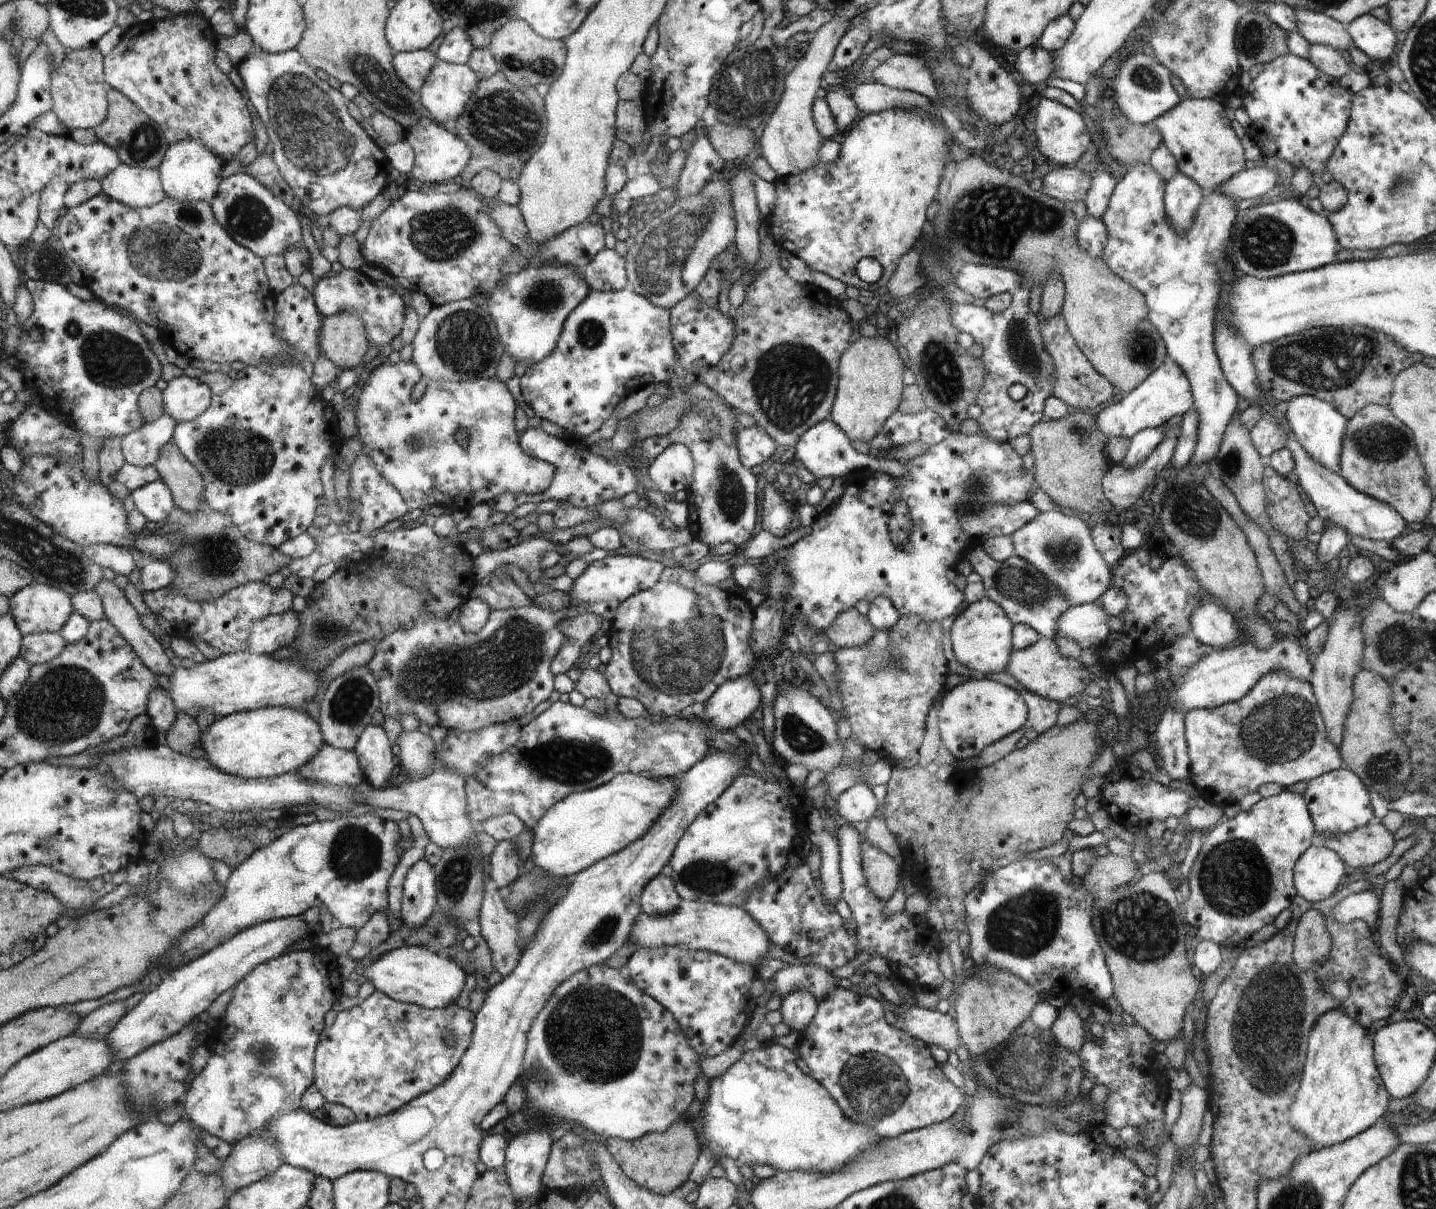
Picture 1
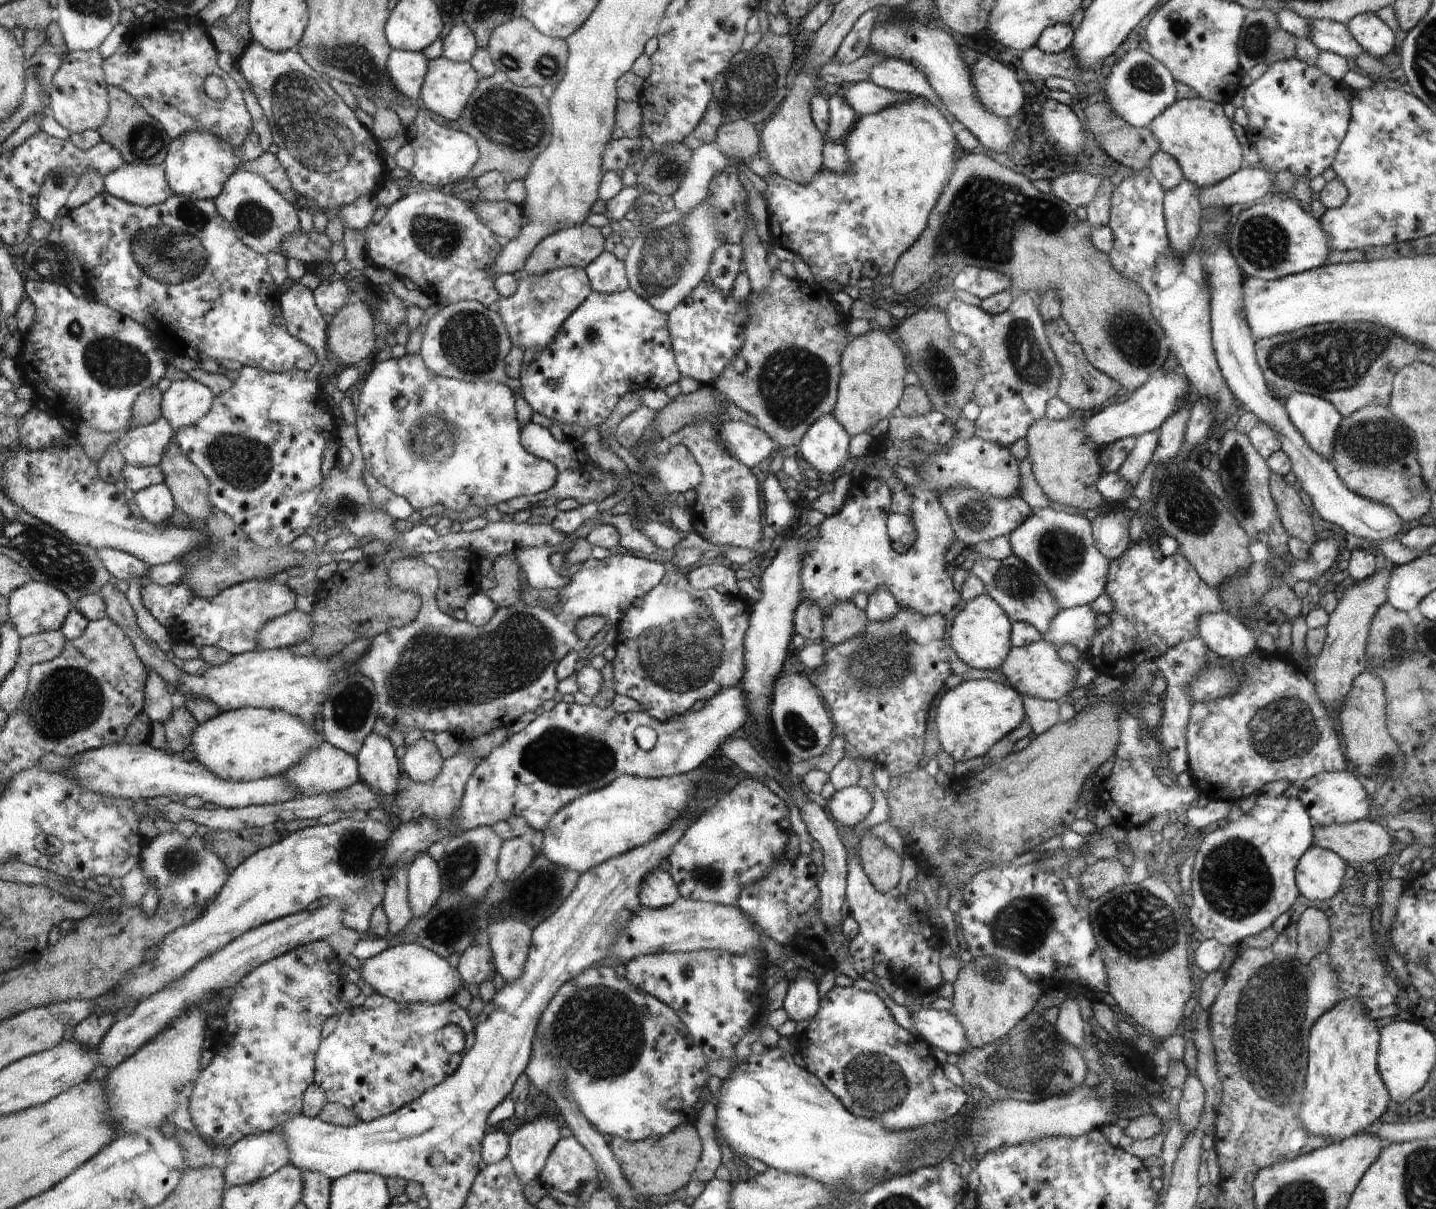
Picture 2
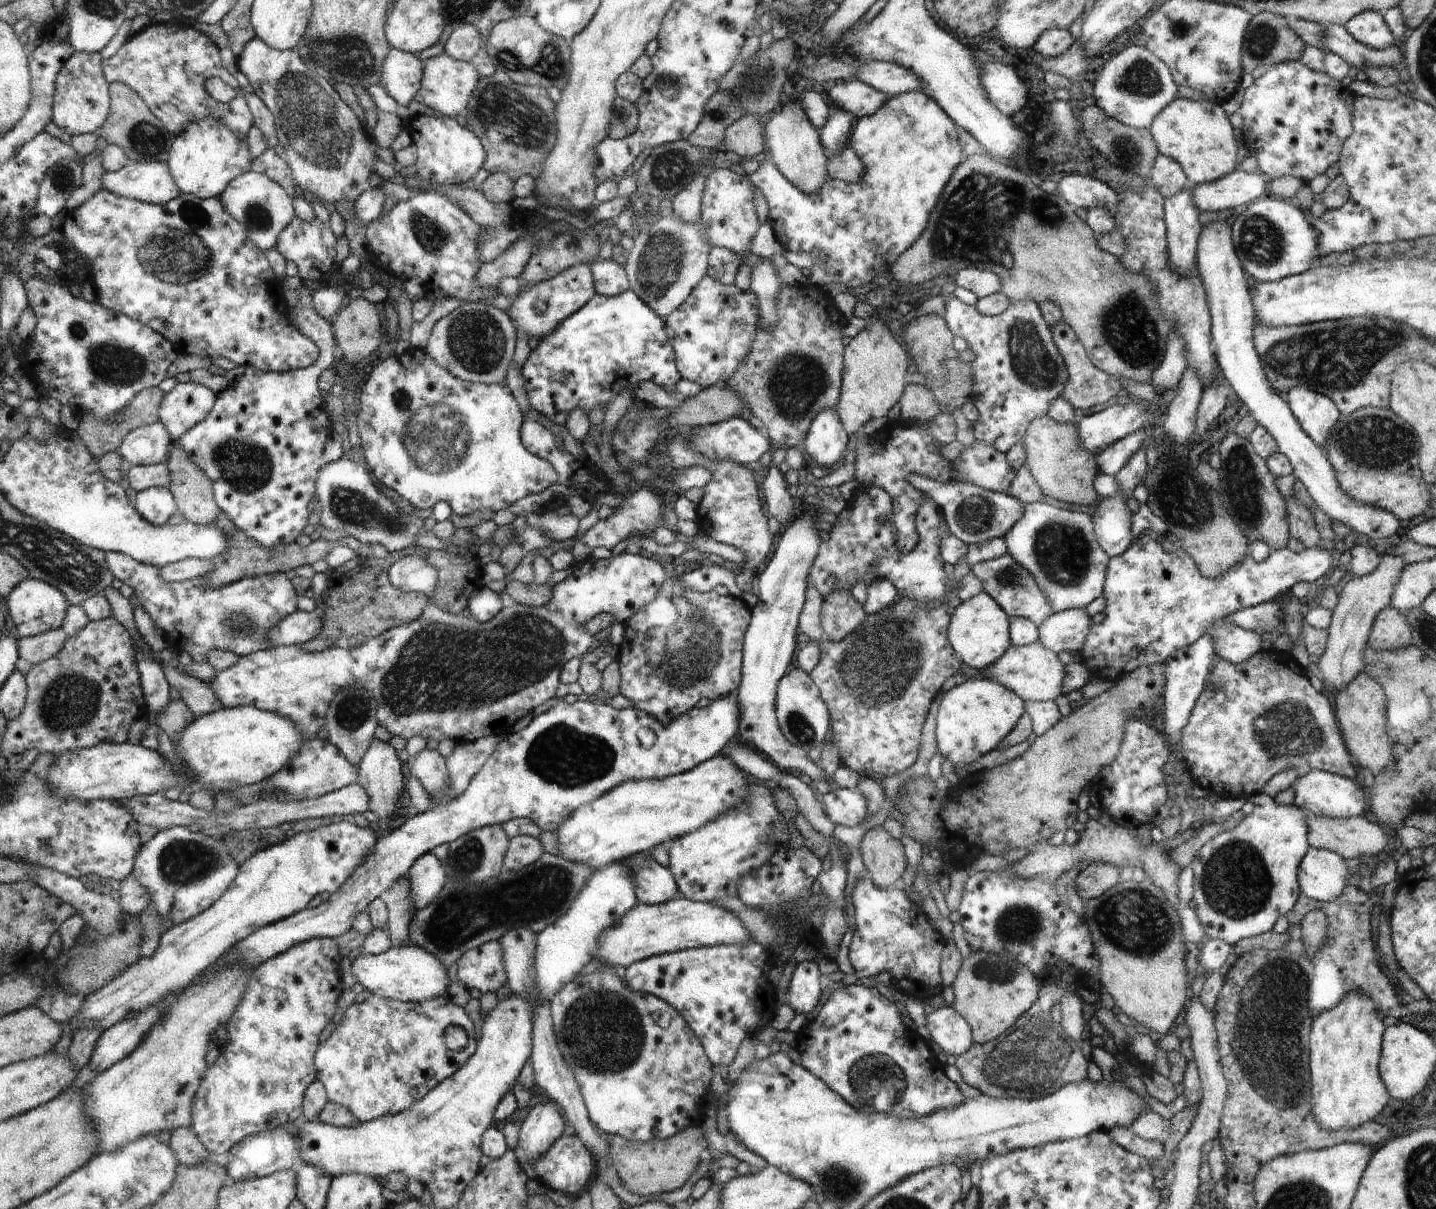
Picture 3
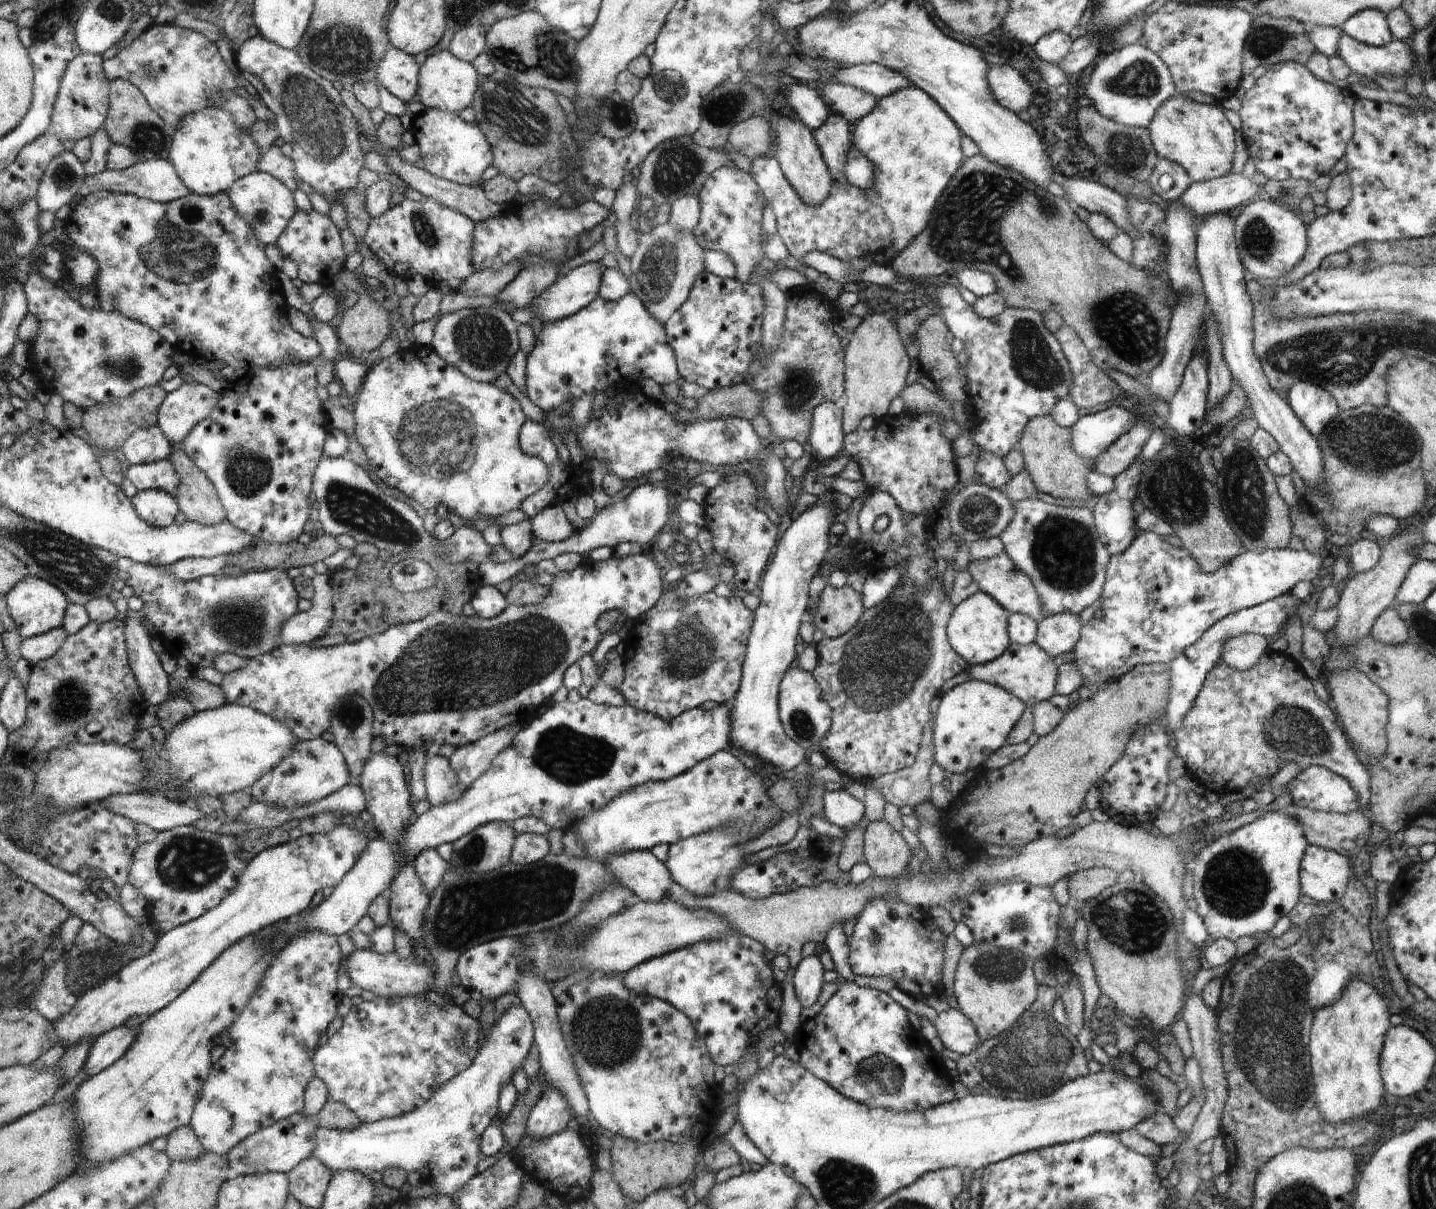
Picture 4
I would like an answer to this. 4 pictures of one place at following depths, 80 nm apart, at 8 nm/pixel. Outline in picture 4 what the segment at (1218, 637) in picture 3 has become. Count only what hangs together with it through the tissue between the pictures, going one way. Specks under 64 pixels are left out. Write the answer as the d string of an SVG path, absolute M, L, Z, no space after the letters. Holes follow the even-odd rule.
M1244 633L1223 644L1221 657L1228 666L1245 671L1254 667L1270 651L1269 645L1265 636Z

